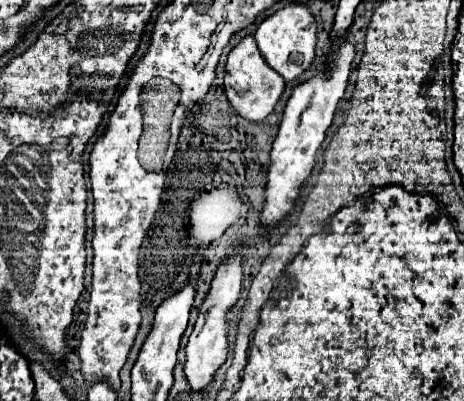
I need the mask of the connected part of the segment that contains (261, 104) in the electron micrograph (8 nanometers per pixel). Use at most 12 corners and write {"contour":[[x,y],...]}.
{"contour":[[253,35],[231,49],[225,93],[241,117],[263,121],[285,81]]}

